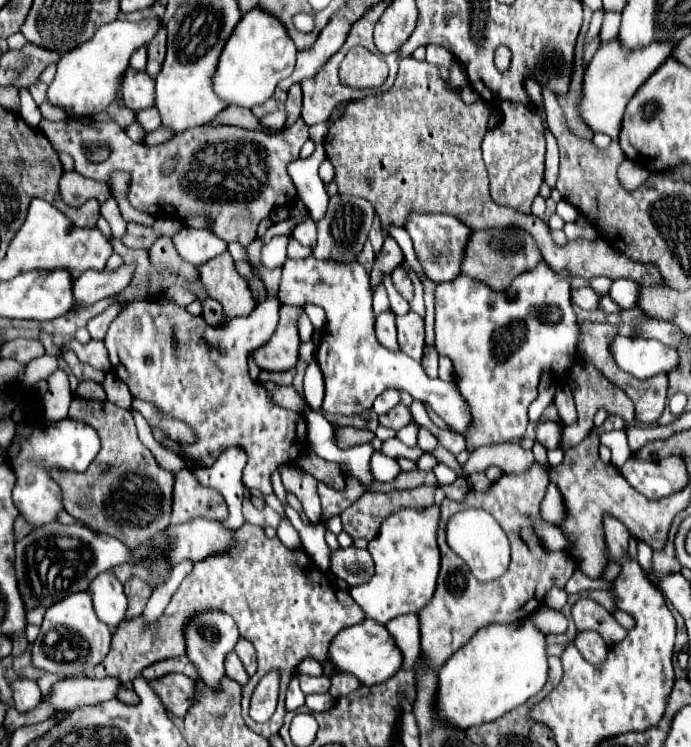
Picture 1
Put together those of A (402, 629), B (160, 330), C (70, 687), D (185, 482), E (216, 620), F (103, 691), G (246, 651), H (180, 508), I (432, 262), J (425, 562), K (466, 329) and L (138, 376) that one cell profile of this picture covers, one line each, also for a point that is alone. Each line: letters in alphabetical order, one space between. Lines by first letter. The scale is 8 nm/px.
A
B L
C F
D H
E
G
I
J
K

